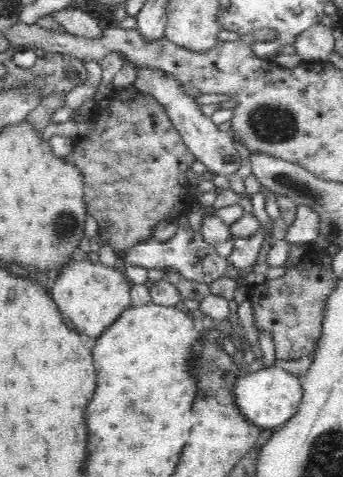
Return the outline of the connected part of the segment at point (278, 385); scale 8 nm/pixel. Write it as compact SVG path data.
M276 365L237 378L232 392L235 403L246 420L263 430L286 423L298 411L303 397L301 379Z

